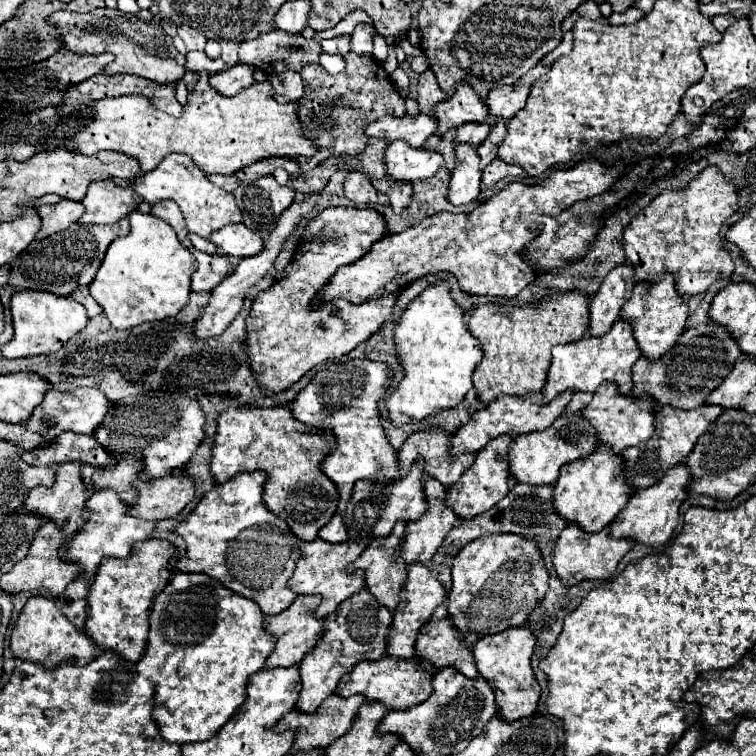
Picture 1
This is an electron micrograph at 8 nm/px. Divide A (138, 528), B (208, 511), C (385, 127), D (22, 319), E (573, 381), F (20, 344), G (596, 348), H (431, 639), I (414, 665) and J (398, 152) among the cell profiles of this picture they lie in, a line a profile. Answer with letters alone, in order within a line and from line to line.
A
B
C
D F
E G
H
I
J

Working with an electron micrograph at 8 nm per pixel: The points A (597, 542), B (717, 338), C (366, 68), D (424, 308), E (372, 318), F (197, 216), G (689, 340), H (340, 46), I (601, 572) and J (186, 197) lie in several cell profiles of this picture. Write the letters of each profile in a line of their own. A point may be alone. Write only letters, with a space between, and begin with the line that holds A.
A I
B G
C
D
E
F J
H

